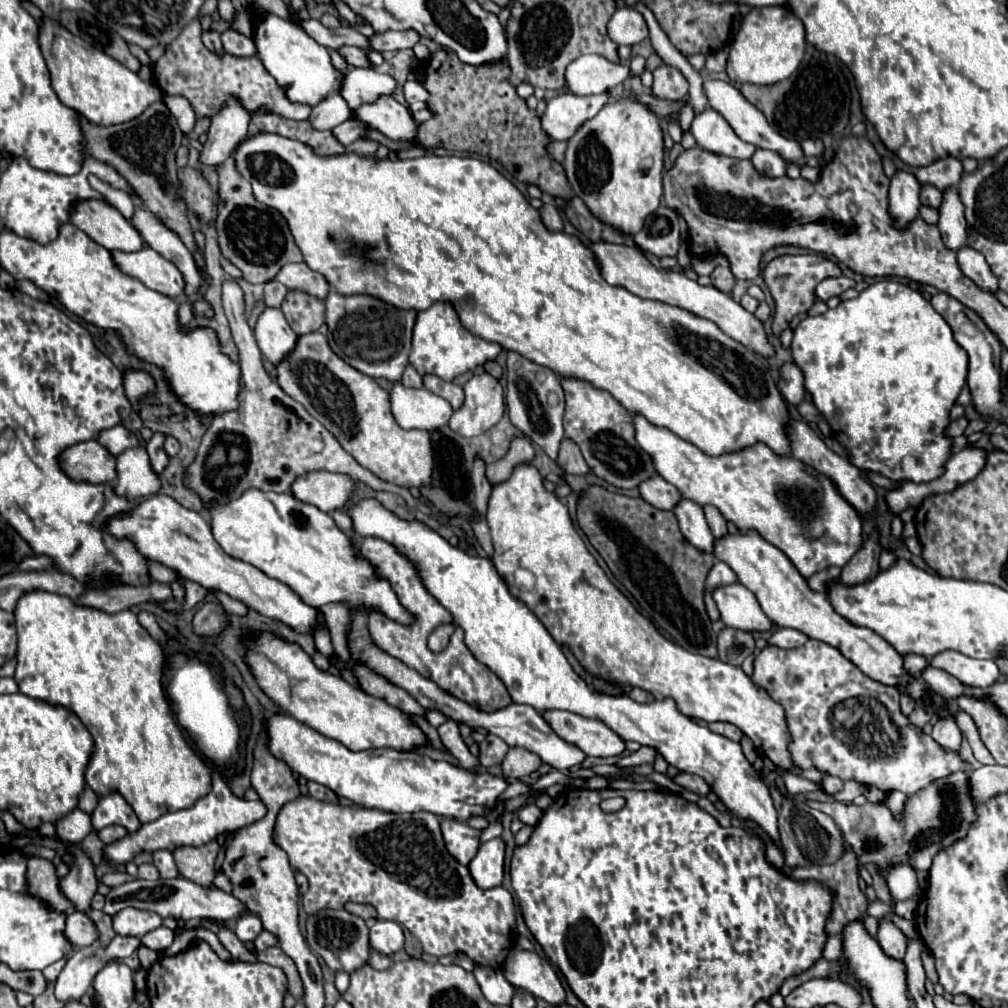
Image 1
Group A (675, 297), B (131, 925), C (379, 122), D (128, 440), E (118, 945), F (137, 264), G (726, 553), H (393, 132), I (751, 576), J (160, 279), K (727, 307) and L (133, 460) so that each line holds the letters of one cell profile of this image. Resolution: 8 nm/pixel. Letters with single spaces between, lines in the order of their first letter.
A K
B
C H
D
E
F J
G I
L

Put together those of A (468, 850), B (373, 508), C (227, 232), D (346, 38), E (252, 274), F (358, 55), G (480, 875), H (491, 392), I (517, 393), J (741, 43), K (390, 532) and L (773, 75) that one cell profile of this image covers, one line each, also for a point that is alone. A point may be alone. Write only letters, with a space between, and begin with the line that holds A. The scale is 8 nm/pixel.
A
B K
C E
D
F
G
H
I
J L

